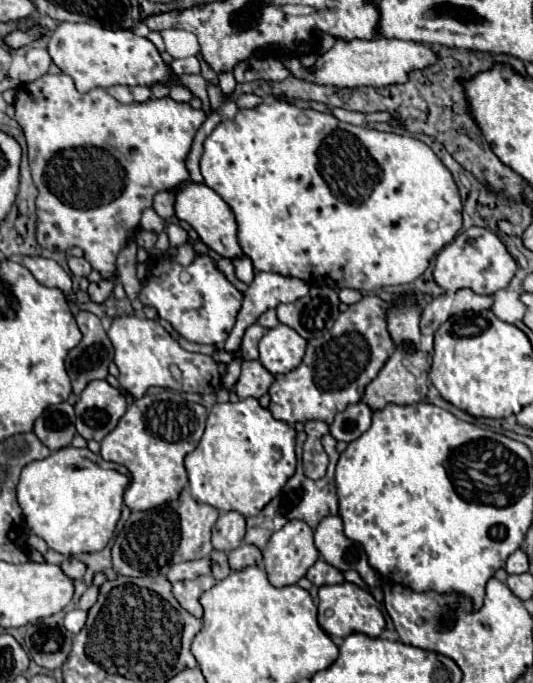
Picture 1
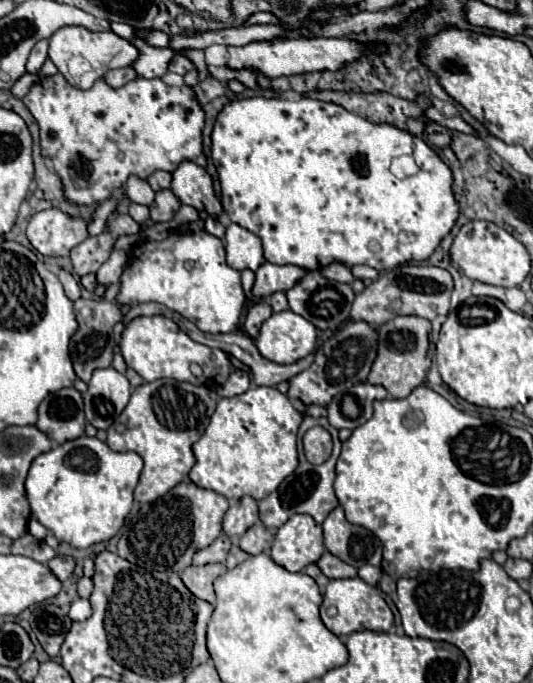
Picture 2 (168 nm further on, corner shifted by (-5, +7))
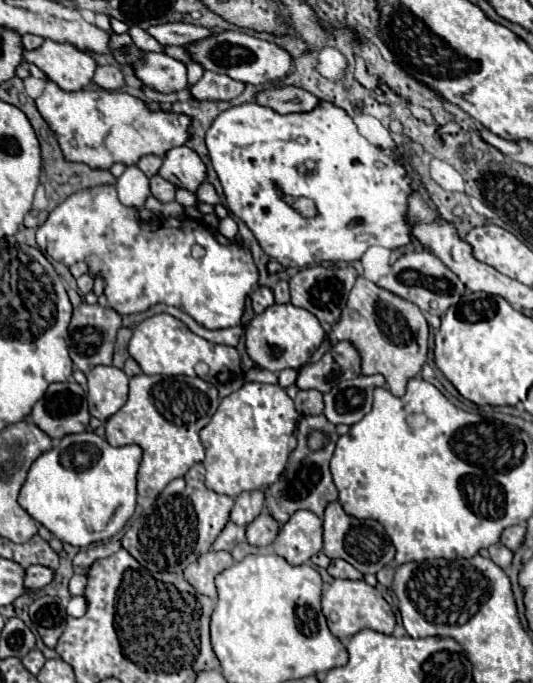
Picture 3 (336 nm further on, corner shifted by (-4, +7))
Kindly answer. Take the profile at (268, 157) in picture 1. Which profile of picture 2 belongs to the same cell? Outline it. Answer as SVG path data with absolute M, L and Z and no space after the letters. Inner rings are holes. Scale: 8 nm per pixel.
M243 98L243 100L233 100L229 102L221 114L217 116L217 122L213 126L211 132L211 156L213 156L213 164L221 176L221 192L223 192L223 210L229 212L231 222L247 228L249 232L257 234L263 242L263 252L265 252L265 260L273 262L273 264L295 264L303 270L321 270L333 262L341 262L345 266L355 266L355 264L367 264L375 270L389 270L407 262L423 262L427 260L433 250L439 246L439 242L449 234L449 230L453 228L457 216L459 216L459 206L455 202L453 196L453 176L447 164L443 164L443 160L437 156L437 152L433 148L429 148L423 140L415 138L413 134L399 130L391 124L375 124L369 122L349 110L345 110L343 106L331 104L331 102L323 102L323 100L315 100L315 98L299 98L299 100L283 100L283 98ZM401 154L409 154L415 158L419 172L415 176L407 176L407 178L397 178L391 174L389 166L391 160L395 156ZM371 240L377 240L381 244L381 252L371 252L367 248L367 244Z

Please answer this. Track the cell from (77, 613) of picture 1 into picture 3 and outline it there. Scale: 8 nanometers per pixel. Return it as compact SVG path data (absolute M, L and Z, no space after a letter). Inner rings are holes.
M72 596L66 612L68 612L68 616L80 618L80 616L86 614L86 608L88 608L88 606L86 606L86 598L84 598L84 596Z

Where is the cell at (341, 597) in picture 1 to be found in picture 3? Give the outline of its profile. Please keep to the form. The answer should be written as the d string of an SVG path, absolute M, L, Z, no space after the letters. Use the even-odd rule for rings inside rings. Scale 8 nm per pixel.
M334 580L322 596L322 612L326 616L330 632L340 640L350 638L364 628L370 628L370 630L376 630L382 634L392 634L392 630L396 626L394 636L406 634L399 610L393 607L394 616L390 604L384 600L380 590L374 586L368 586L364 580Z

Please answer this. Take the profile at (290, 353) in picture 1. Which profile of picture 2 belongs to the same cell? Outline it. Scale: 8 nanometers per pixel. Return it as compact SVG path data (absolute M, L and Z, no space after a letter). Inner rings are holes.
M291 310L275 312L267 318L255 340L263 358L277 364L293 364L313 352L317 328Z

